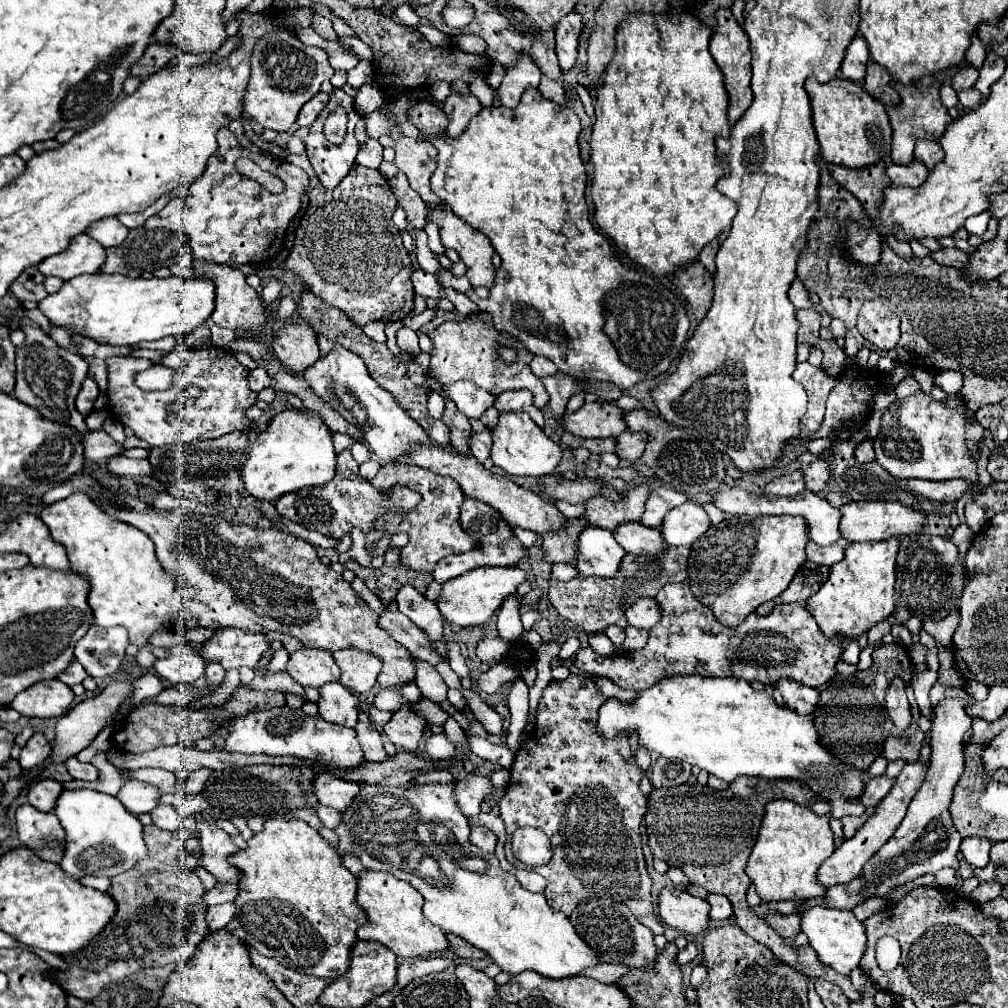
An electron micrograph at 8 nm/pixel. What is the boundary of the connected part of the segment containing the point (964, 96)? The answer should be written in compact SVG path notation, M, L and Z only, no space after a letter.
M970 88L970 90L958 92L958 100L964 108L978 108L982 102L982 94L976 88Z

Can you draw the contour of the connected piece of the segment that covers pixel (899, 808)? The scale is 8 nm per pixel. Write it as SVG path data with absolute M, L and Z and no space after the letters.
M912 762L912 764L906 764L902 768L902 772L898 774L892 790L888 792L886 798L880 800L874 814L864 822L864 826L852 838L848 838L840 848L836 848L834 854L820 866L818 880L822 884L826 884L826 888L834 886L834 884L850 882L862 870L862 866L878 852L878 848L882 848L882 844L886 844L886 840L890 840L890 836L894 834L894 828L898 828L898 824L902 822L902 816L906 814L906 808L908 808L910 800L914 798L920 784L924 782L924 776L926 776L926 770L920 762Z

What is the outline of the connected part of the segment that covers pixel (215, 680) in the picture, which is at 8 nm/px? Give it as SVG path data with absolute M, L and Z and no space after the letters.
M218 662L208 664L206 666L206 678L208 678L208 682L206 682L204 688L210 690L210 692L214 692L222 684L222 680L224 680L224 668Z

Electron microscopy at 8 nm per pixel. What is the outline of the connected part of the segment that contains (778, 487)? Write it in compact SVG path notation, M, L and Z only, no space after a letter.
M802 470L786 474L786 476L778 476L764 486L764 494L772 494L772 496L796 496L802 490L804 490Z

